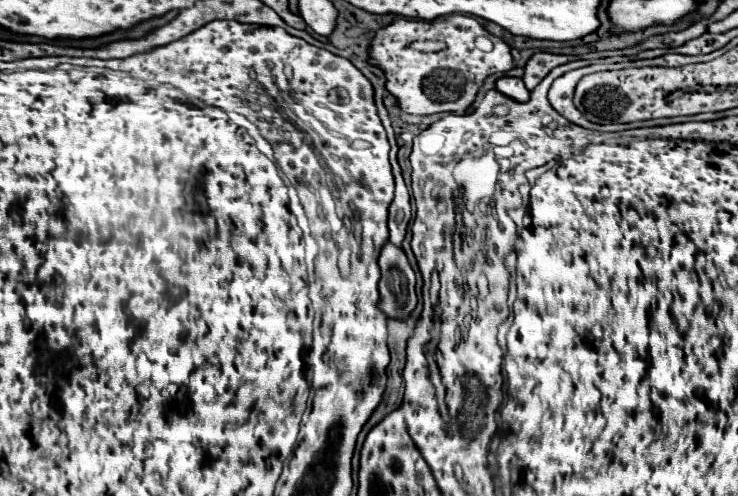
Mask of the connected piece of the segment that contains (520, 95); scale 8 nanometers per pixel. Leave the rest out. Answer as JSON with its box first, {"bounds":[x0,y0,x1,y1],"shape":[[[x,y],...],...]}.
{"bounds":[496,77,530,103],"shape":[[[502,77],[502,79],[498,79],[496,89],[502,95],[506,95],[506,97],[518,101],[518,103],[526,103],[530,99],[530,91],[526,89],[524,81],[518,79],[518,77]]]}

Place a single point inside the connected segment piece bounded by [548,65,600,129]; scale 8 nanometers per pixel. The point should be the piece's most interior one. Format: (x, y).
(561, 94)

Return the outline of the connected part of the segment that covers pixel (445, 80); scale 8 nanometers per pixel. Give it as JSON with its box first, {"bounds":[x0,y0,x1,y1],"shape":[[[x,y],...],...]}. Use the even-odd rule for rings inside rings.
{"bounds":[368,14,514,115],"shape":[[[451,14],[450,17],[442,17],[433,21],[412,21],[412,19],[394,19],[390,25],[378,29],[372,37],[370,37],[370,47],[368,47],[368,63],[382,69],[384,77],[386,77],[386,89],[390,91],[390,95],[396,97],[398,107],[410,115],[434,115],[434,113],[464,113],[476,99],[478,89],[482,87],[484,79],[488,75],[494,73],[506,73],[514,67],[514,59],[510,55],[510,47],[502,41],[492,37],[474,16],[466,14]],[[478,35],[486,35],[492,39],[494,49],[490,53],[484,53],[480,49],[476,49],[474,39]],[[438,37],[438,41],[446,43],[446,49],[440,53],[420,53],[410,49],[410,45],[414,41],[424,41],[424,39],[434,39]]]}

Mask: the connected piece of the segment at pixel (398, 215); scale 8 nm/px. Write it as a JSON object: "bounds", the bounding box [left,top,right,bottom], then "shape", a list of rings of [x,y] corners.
{"bounds":[388,131,410,247],"shape":[[[394,131],[388,133],[388,141],[390,141],[390,165],[392,165],[392,173],[394,173],[394,181],[396,181],[396,197],[390,205],[390,215],[388,215],[388,229],[390,229],[390,243],[402,247],[404,235],[406,235],[406,227],[410,221],[410,195],[408,189],[404,185],[402,173],[400,173],[400,165],[396,161],[396,153],[398,153],[398,145],[394,139]]]}

